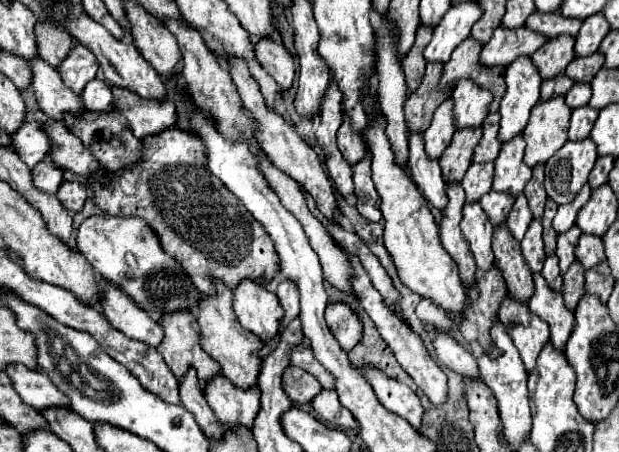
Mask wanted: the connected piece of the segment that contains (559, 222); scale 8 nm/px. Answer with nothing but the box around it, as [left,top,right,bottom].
[553,183,591,233]

